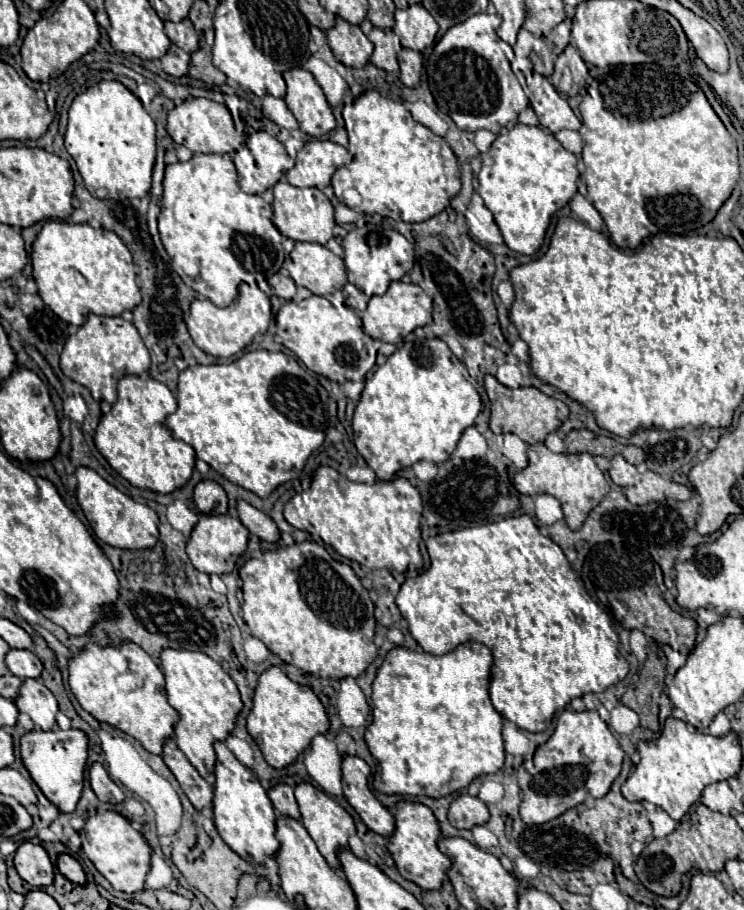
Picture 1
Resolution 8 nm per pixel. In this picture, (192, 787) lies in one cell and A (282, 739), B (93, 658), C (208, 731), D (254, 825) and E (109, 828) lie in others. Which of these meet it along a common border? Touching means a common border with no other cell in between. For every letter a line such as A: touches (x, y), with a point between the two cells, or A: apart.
A: apart
B: touches (165, 743)
C: touches (188, 759)
D: touches (213, 798)
E: apart

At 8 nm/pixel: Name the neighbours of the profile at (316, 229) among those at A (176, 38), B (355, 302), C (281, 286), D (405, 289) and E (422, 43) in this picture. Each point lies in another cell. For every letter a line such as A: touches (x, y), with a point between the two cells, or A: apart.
A: apart
B: apart
C: apart
D: apart
E: apart

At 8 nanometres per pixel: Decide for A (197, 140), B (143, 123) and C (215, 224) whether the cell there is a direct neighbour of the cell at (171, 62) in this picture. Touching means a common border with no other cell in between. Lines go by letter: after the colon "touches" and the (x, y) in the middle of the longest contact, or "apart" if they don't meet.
A: apart
B: apart
C: apart

